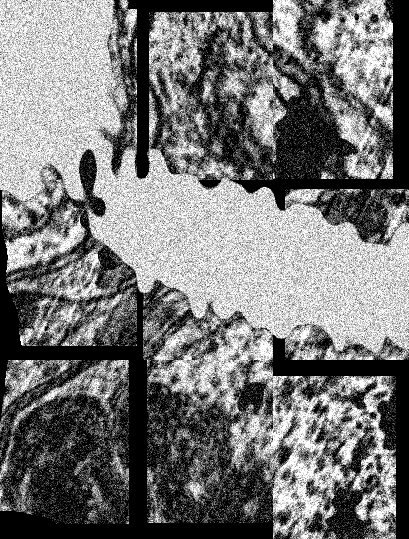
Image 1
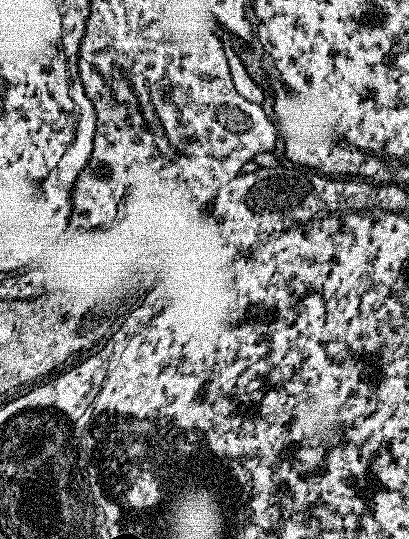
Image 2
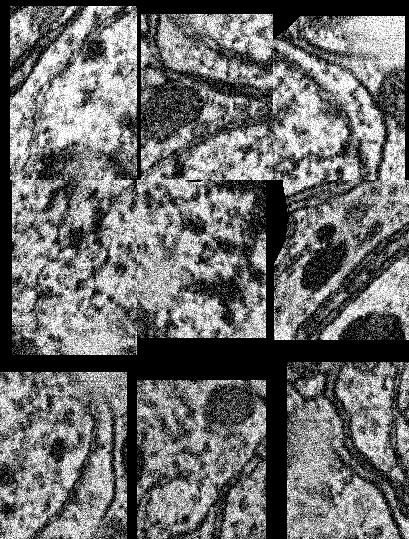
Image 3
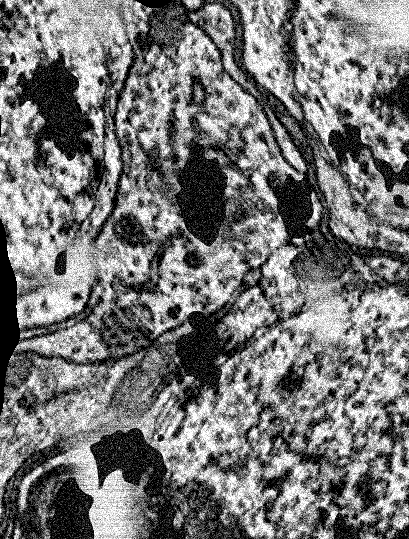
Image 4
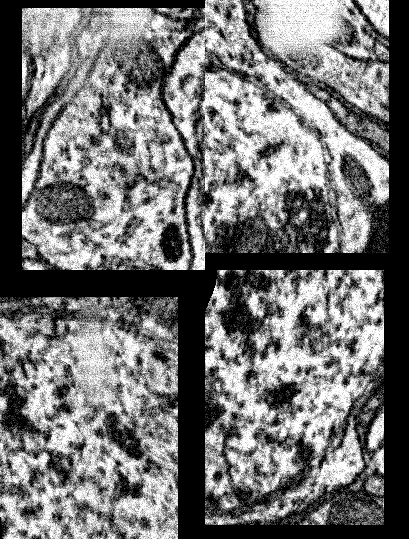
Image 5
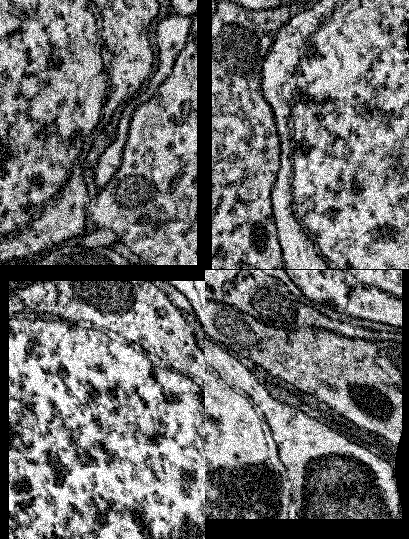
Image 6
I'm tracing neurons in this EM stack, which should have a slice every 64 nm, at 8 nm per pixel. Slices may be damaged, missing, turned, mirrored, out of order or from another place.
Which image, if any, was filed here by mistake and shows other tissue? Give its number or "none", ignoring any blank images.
none

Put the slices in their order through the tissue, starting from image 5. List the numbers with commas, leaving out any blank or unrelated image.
5, 3, 6, 2, 4, 1

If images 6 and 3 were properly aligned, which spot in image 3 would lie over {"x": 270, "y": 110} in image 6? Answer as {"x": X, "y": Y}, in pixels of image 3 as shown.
{"x": 377, "y": 155}

